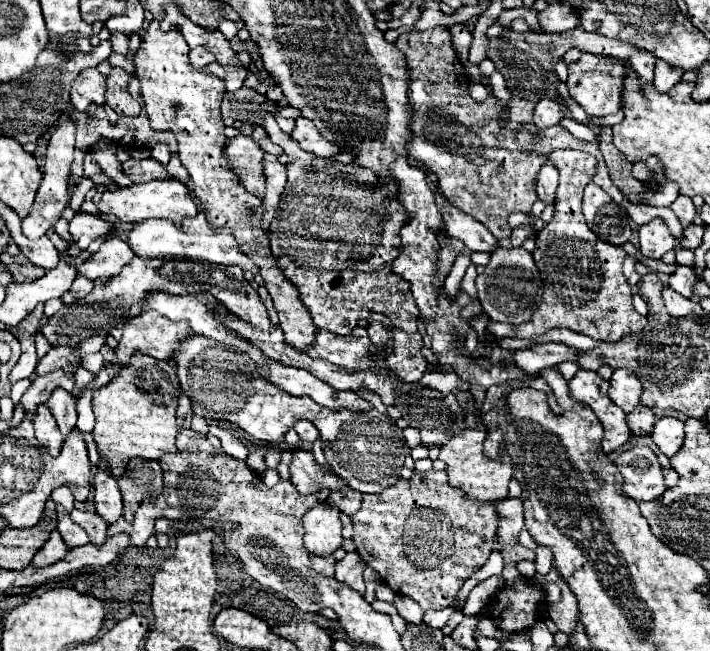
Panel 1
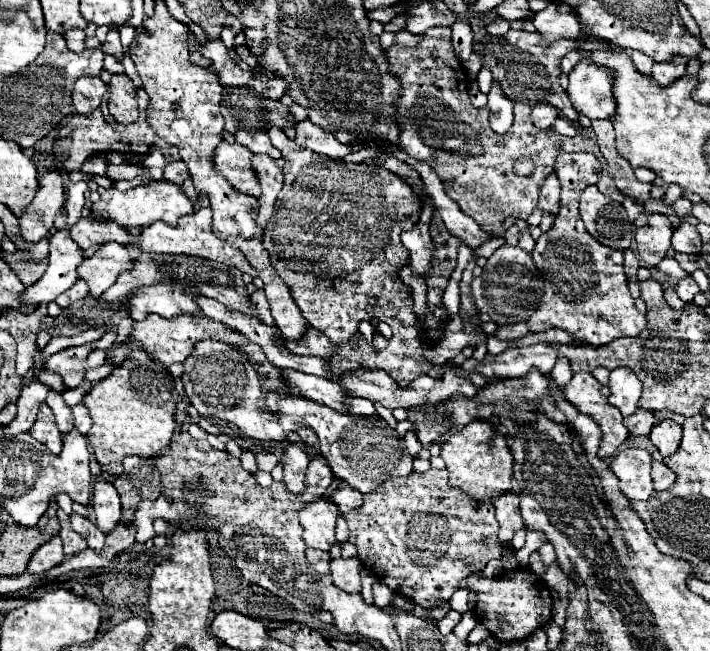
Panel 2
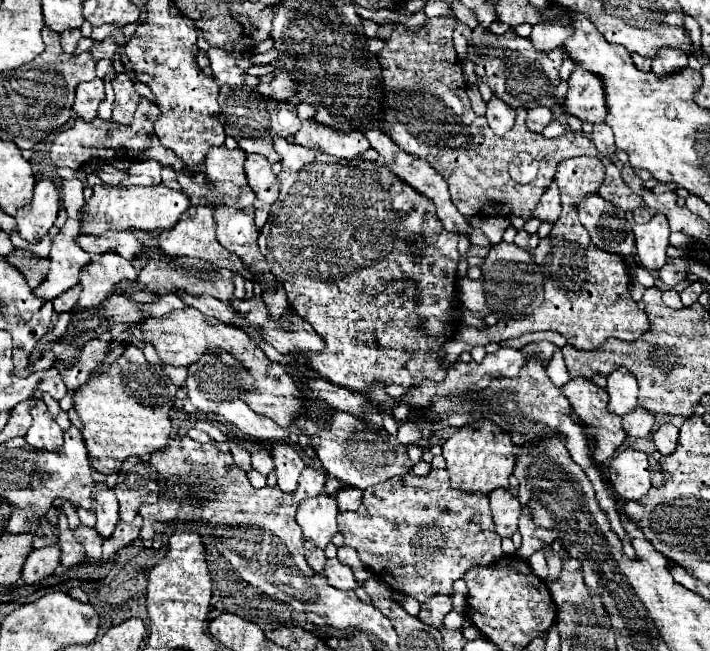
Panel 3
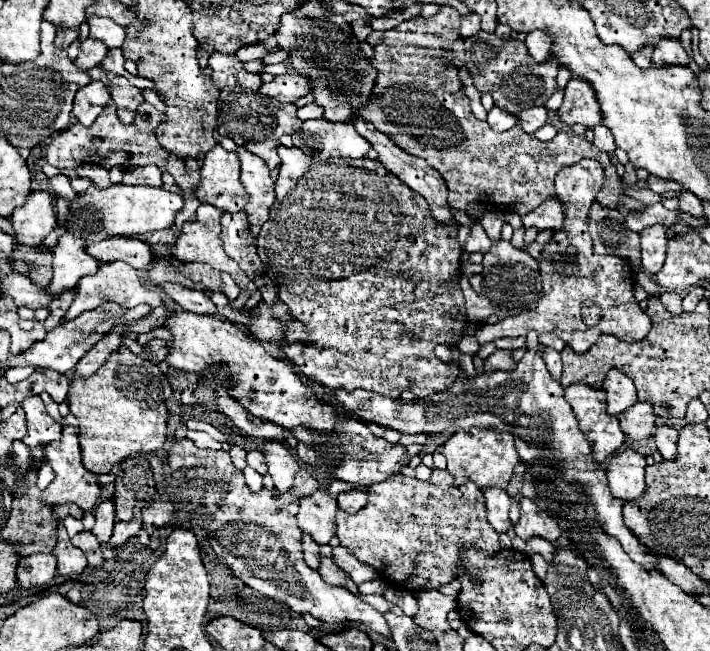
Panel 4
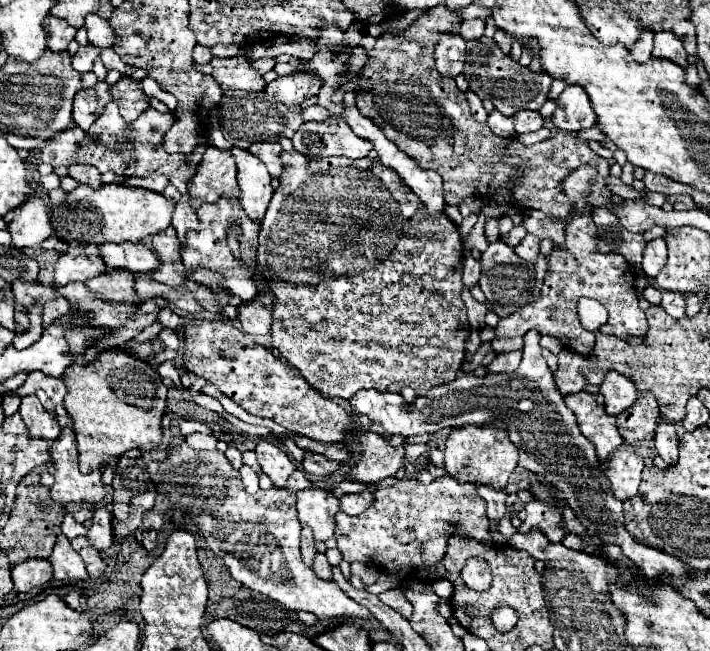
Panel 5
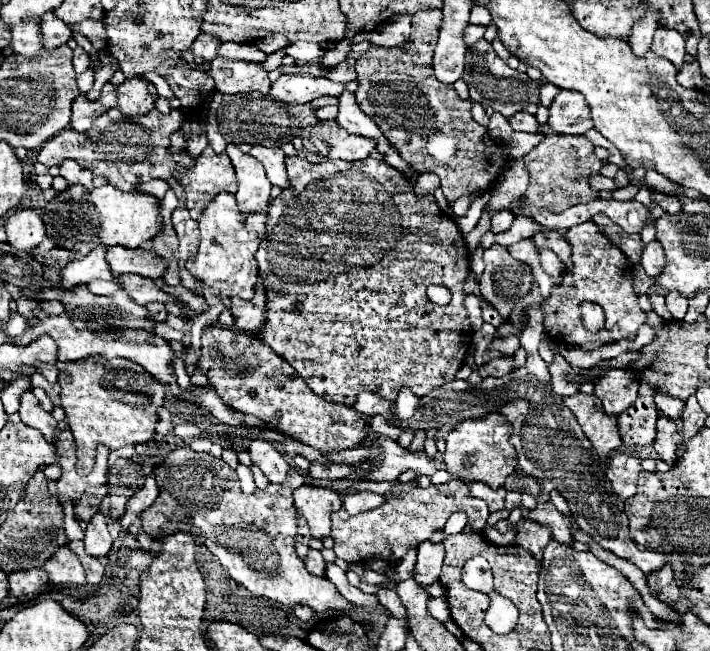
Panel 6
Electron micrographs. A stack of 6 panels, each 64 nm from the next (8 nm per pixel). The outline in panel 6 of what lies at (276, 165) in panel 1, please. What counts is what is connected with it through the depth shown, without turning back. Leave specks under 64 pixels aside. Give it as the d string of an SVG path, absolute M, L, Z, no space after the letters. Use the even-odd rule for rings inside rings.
M234 144L226 146L226 154L232 160L232 166L234 166L236 178L238 178L238 192L234 196L236 196L240 212L266 210L272 184L268 184L264 166L250 154L240 152L238 146L234 146Z

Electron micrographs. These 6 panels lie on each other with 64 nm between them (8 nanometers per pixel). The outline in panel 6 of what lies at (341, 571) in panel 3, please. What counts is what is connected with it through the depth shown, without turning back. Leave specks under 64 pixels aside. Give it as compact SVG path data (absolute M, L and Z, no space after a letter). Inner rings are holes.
M308 550L304 566L312 576L324 576L324 558L318 550Z

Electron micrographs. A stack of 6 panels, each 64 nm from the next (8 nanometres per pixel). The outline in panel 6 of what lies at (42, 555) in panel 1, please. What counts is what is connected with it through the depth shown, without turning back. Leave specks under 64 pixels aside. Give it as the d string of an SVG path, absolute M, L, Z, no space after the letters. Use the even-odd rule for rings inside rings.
M36 568L32 572L12 572L8 576L8 584L10 584L8 588L10 588L10 594L14 594L14 596L34 594L46 582L48 582L48 578L44 578L42 568Z

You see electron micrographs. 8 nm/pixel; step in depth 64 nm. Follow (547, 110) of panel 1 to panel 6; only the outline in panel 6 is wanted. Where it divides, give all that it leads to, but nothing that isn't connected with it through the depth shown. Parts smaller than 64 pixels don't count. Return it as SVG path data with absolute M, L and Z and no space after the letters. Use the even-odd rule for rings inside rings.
M518 112L518 114L510 116L508 122L510 122L514 132L534 132L538 128L536 118L532 114L528 114L528 112Z

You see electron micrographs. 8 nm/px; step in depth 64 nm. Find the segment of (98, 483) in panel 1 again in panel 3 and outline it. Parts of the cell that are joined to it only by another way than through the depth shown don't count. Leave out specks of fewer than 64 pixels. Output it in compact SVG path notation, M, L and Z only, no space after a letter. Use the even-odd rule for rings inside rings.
M100 486L96 502L94 502L94 512L98 516L98 522L94 526L96 532L102 538L110 538L114 528L116 528L116 524L118 524L118 520L120 520L118 518L118 500L116 500L114 490Z

